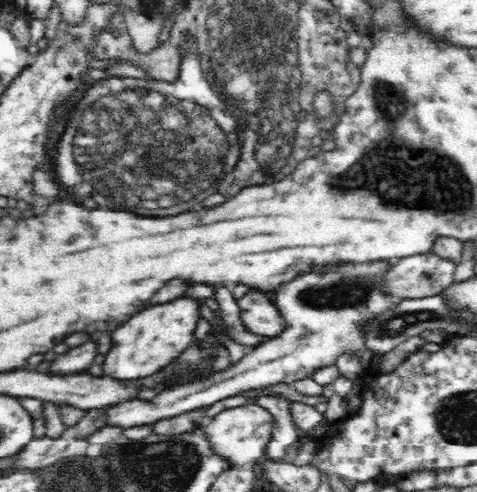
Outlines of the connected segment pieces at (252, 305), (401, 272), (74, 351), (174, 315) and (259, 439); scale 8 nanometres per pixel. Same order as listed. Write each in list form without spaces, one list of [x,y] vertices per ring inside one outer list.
[[[250,290],[237,300],[240,317],[244,327],[265,339],[276,338],[284,332],[286,322],[275,304],[270,293]]]
[[[432,252],[402,258],[390,270],[389,292],[404,299],[436,296],[454,282],[457,264]]]
[[[87,341],[82,346],[72,347],[66,354],[49,356],[52,364],[47,376],[67,376],[86,372],[94,363],[97,354],[95,342]]]
[[[186,296],[164,304],[146,306],[111,331],[112,348],[102,364],[104,375],[118,380],[144,378],[165,368],[190,345],[195,344],[195,329],[201,317],[200,301]]]
[[[250,401],[237,408],[224,409],[216,416],[208,418],[204,432],[215,453],[222,454],[228,463],[232,463],[232,467],[239,468],[246,463],[262,463],[267,460],[266,446],[275,426],[276,416],[270,413],[270,409],[259,402]]]

